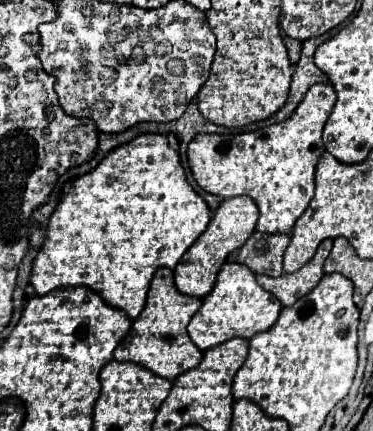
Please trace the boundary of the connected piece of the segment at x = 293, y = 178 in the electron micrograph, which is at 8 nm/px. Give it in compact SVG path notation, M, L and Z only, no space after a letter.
M314 84L294 114L280 124L264 128L262 136L256 132L236 136L198 134L188 146L188 164L194 180L204 192L222 198L250 196L260 210L256 222L258 232L290 234L294 222L304 214L314 196L314 170L324 154L322 130L334 102L336 92L330 84Z

